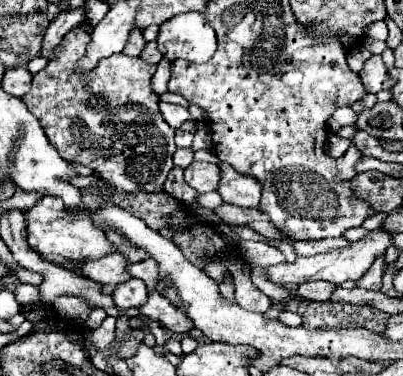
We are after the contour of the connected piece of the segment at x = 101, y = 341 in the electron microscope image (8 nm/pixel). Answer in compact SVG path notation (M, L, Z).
M107 316L99 328L90 331L86 339L91 341L98 350L103 351L114 341L115 330L116 318Z

